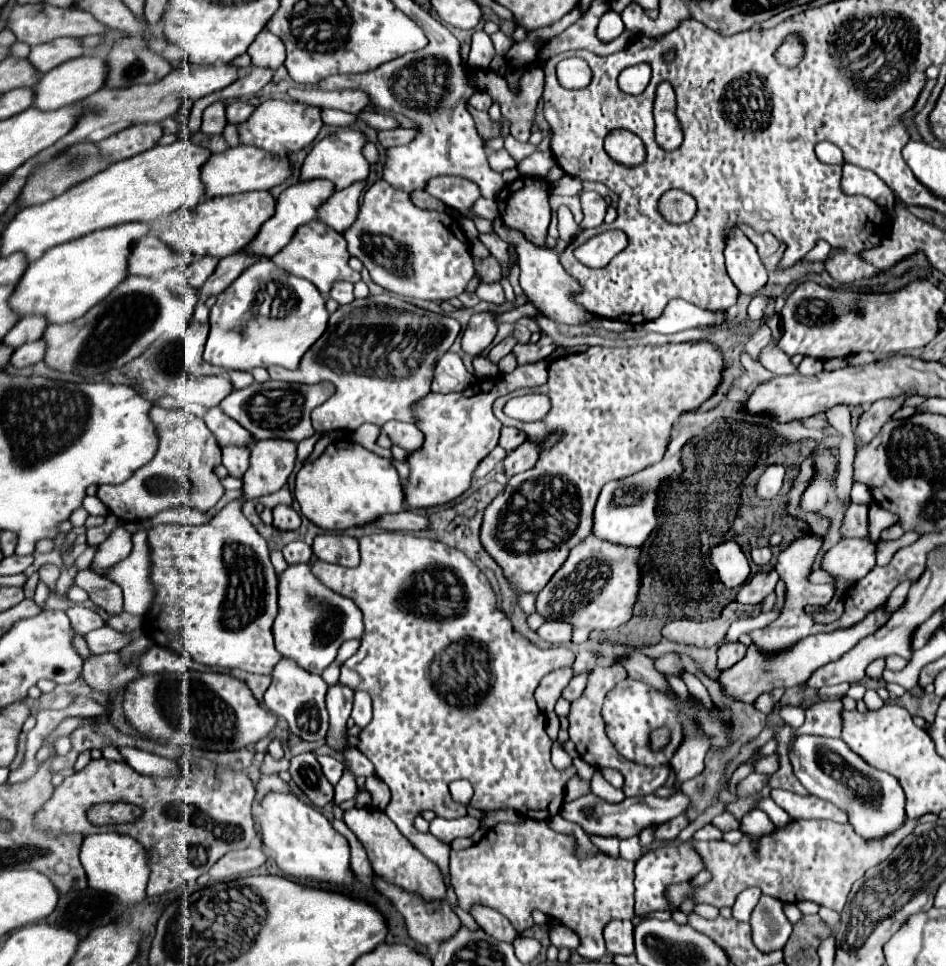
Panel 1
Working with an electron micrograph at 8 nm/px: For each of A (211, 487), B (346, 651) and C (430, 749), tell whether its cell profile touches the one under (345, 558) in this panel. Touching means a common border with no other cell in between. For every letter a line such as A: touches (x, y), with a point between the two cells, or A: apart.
A: apart
B: apart
C: touches (343, 565)

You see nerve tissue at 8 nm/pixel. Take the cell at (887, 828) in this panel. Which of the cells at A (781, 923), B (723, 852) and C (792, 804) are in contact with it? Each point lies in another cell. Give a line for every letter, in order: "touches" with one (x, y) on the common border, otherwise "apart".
A: apart
B: touches (874, 840)
C: touches (831, 804)

